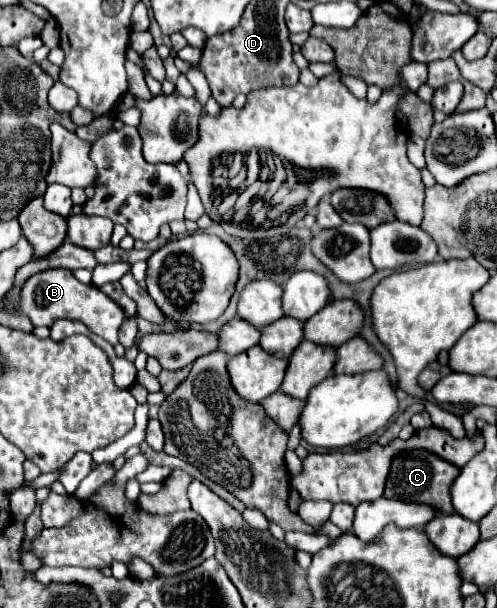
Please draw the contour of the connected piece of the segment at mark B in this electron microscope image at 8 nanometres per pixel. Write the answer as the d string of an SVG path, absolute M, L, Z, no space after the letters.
M63 268L33 274L23 286L21 310L31 318L33 326L51 326L59 318L83 320L91 332L103 336L111 344L117 344L117 332L125 320L125 312L117 306L117 302L105 296L97 286L81 284L69 270Z

